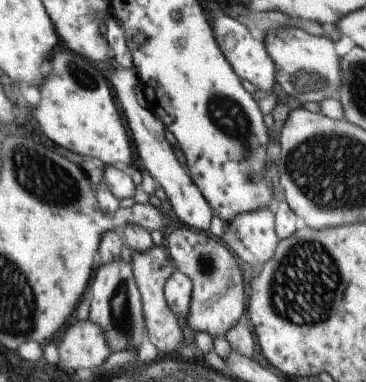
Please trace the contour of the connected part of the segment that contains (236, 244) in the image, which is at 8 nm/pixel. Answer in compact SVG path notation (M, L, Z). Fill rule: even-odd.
M263 207L239 213L224 225L221 239L241 260L268 261L279 239L273 209Z

